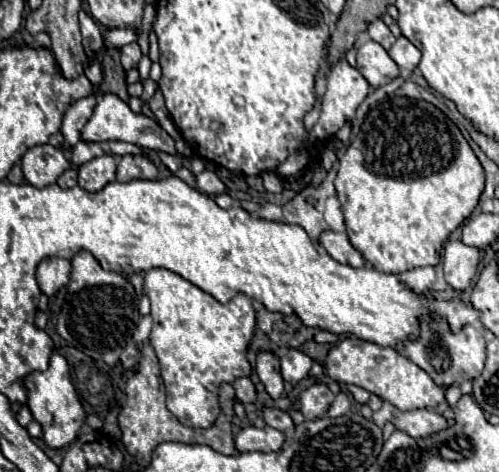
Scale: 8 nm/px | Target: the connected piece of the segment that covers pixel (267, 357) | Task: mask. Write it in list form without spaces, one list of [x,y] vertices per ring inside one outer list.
[[[273,349],[259,351],[255,371],[257,371],[259,379],[263,381],[267,393],[271,395],[271,399],[277,401],[283,393],[283,377],[281,377],[281,365],[279,365],[277,351],[273,351]]]

